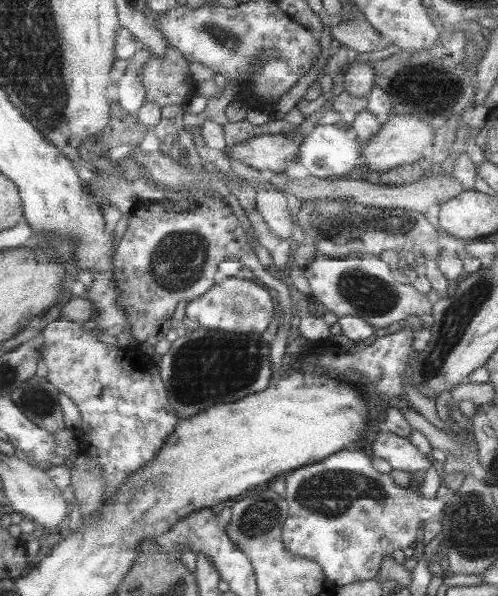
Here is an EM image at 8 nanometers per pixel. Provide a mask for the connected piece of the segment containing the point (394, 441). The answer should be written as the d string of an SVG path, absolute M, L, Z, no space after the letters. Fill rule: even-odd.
M379 431L372 443L372 453L375 457L385 459L392 469L417 473L427 471L431 462L411 441L389 431Z

